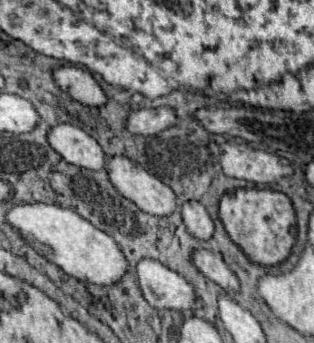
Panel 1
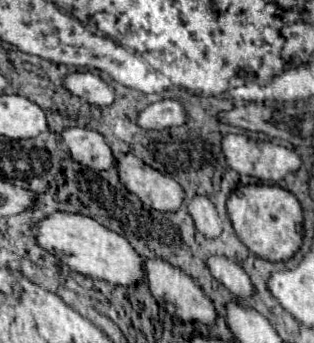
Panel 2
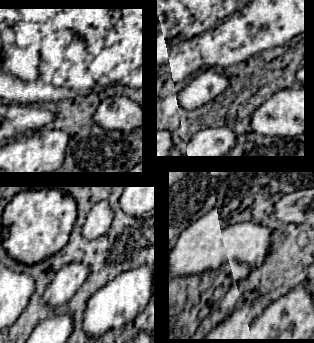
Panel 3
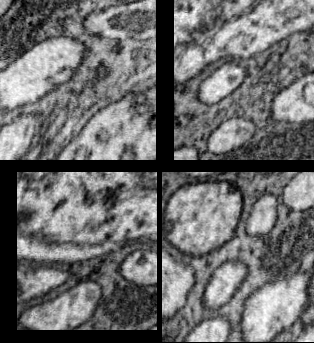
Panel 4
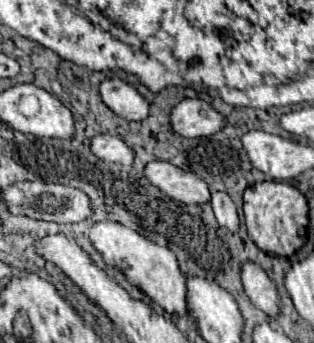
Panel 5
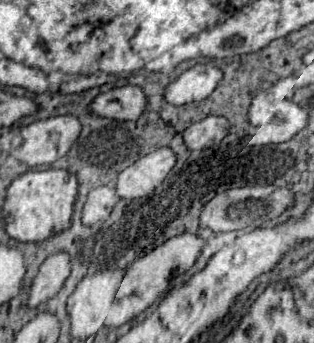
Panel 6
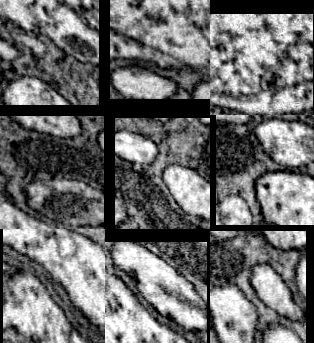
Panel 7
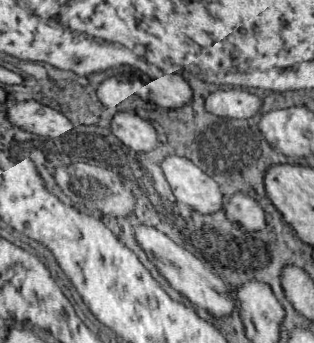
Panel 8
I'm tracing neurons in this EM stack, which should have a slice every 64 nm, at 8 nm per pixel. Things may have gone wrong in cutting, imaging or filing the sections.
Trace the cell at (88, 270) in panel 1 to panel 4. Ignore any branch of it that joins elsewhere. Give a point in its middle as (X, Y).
(25, 81)

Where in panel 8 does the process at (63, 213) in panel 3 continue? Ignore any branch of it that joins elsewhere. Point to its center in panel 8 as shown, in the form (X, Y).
(312, 203)

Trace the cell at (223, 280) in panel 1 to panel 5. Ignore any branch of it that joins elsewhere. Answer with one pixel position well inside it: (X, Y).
(256, 283)

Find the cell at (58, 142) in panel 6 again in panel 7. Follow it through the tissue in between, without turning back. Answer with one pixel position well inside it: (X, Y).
(293, 145)

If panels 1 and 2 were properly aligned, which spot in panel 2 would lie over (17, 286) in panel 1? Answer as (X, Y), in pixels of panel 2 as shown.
(19, 286)

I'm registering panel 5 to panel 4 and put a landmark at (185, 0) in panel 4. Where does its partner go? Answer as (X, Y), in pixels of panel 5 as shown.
(150, 5)

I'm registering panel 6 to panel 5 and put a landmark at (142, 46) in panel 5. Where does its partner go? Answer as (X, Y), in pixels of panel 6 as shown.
(185, 38)

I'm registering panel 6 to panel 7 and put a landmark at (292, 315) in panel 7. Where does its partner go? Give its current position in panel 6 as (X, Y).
(22, 308)

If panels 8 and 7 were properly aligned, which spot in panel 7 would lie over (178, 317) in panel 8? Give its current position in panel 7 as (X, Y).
(165, 340)

